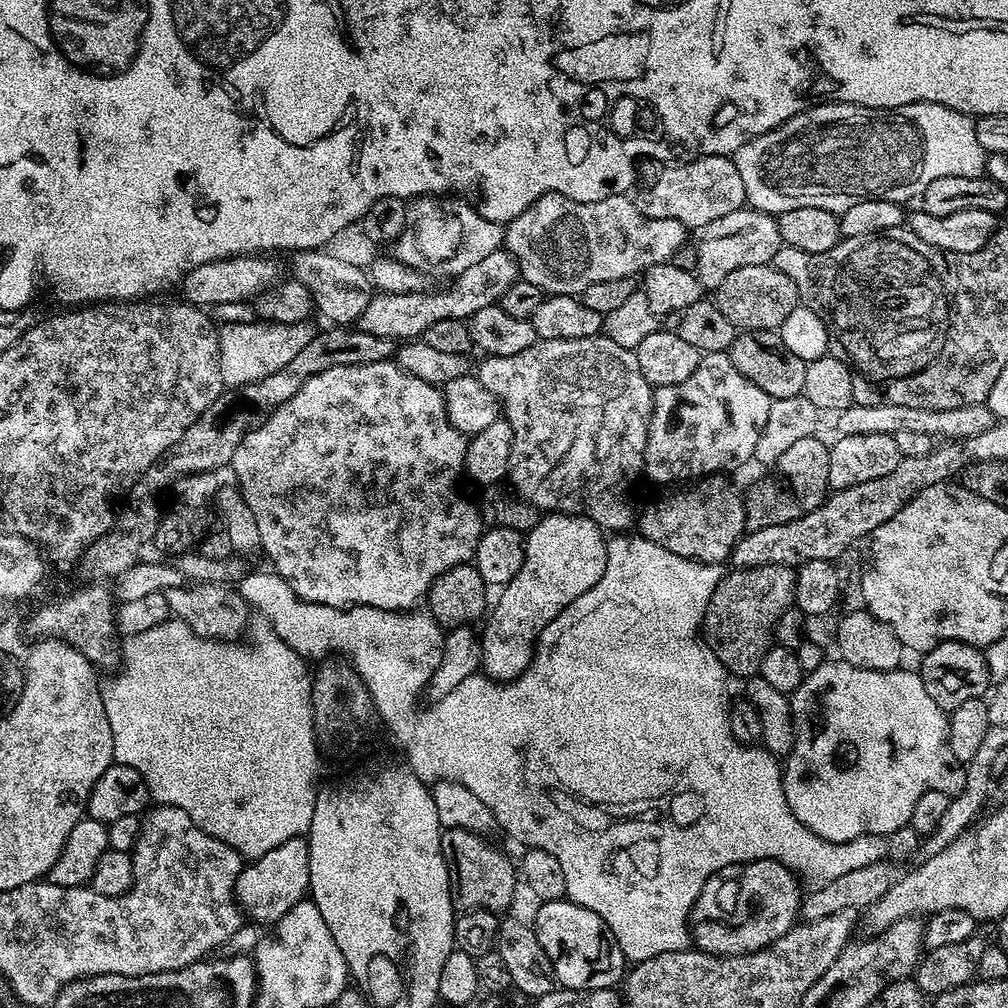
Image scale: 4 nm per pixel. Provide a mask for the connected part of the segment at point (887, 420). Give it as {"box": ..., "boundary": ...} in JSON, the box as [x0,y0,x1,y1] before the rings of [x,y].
{"box":[835,402,994,442],"boundary":[[[853,402],[849,408],[835,417],[835,431],[842,436],[850,434],[890,434],[895,436],[898,430],[918,430],[922,434],[933,438],[939,438],[944,442],[955,442],[974,438],[974,434],[982,434],[994,423],[992,411],[987,403],[971,404],[970,406],[958,406],[958,410],[922,410],[914,406],[894,406],[883,404],[882,406],[862,406]]]}

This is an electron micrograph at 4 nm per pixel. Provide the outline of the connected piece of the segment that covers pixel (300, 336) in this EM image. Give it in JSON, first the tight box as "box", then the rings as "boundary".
{"box":[219,322,314,389],"boundary":[[[255,322],[256,324],[228,324],[219,329],[220,333],[220,369],[225,385],[229,389],[241,388],[243,384],[253,384],[274,370],[282,370],[286,362],[291,362],[310,342],[314,335],[311,323],[273,324]]]}

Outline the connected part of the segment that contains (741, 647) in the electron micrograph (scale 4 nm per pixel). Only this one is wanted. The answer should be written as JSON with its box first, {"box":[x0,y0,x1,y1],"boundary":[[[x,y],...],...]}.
{"box":[702,564,796,677],"boundary":[[[767,564],[725,571],[714,594],[710,594],[702,625],[702,639],[733,677],[757,675],[762,658],[773,647],[780,615],[793,607],[795,598],[796,572],[789,565]]]}

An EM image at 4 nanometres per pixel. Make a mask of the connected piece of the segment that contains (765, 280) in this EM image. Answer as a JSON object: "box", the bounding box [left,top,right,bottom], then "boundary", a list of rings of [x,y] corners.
{"box":[714,264,800,332],"boundary":[[[771,264],[762,266],[742,266],[742,270],[734,270],[722,282],[722,286],[714,289],[714,302],[730,322],[734,322],[737,330],[746,332],[775,332],[786,322],[790,310],[800,304],[798,286],[782,270]]]}

